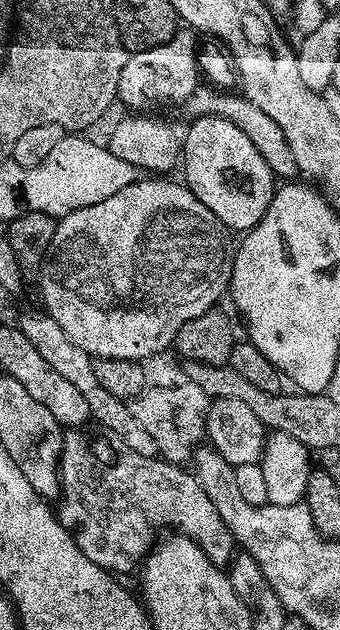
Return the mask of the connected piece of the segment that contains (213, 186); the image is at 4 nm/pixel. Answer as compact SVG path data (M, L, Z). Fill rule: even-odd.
M215 116L197 119L188 135L182 138L183 181L229 231L253 230L272 203L274 175L271 168L262 160L262 152L250 144L250 136L230 120Z

